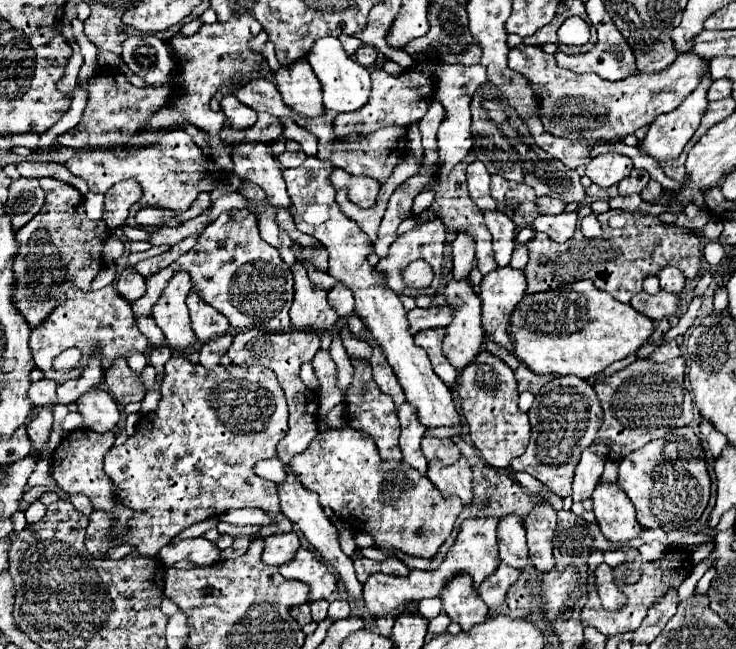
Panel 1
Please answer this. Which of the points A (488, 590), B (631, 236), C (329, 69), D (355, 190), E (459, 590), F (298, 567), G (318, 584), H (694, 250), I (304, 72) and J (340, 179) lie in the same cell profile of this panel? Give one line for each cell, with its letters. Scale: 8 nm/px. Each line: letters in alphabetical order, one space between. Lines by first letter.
A
B H
C
D J
E
F G
I

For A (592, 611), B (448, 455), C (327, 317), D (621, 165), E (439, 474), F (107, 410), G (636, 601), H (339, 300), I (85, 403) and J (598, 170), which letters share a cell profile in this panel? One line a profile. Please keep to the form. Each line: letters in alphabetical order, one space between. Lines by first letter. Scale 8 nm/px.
A G
B
C
D J
E
F I
H

